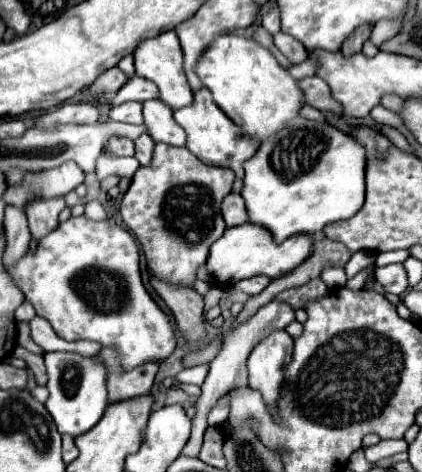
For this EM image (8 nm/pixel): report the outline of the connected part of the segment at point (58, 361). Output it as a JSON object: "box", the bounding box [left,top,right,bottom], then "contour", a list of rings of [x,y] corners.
{"box":[46,352,108,436],"contour":[[[46,352],[46,370],[48,370],[48,400],[46,410],[54,418],[60,434],[80,436],[94,428],[102,418],[108,406],[106,390],[106,366],[100,362],[100,356],[82,356],[78,352]]]}

